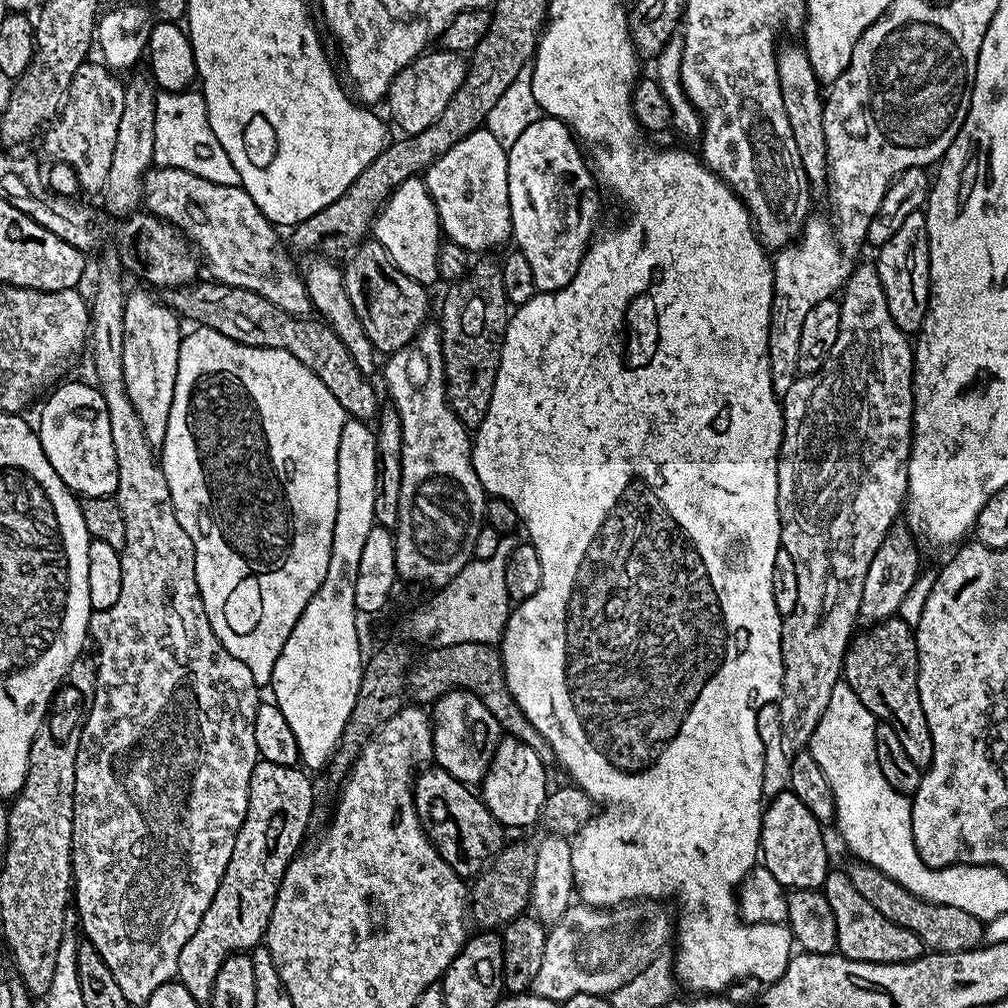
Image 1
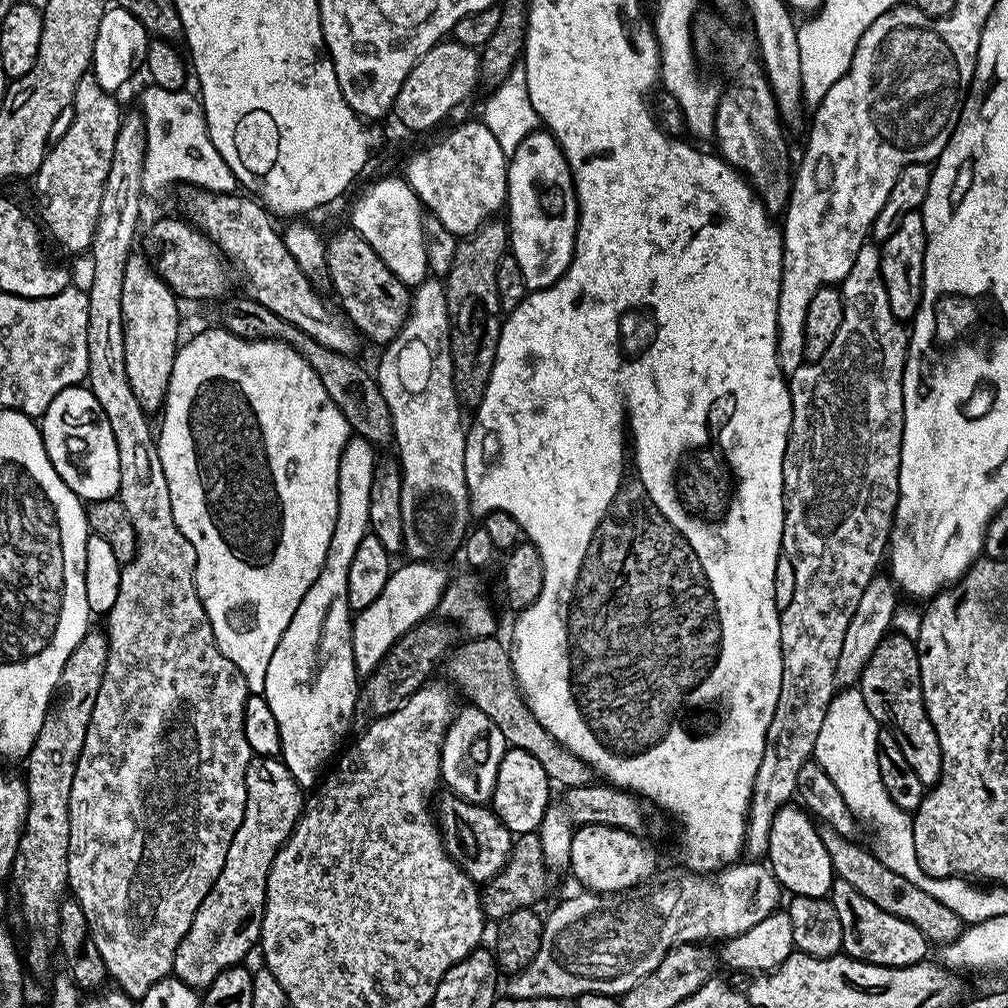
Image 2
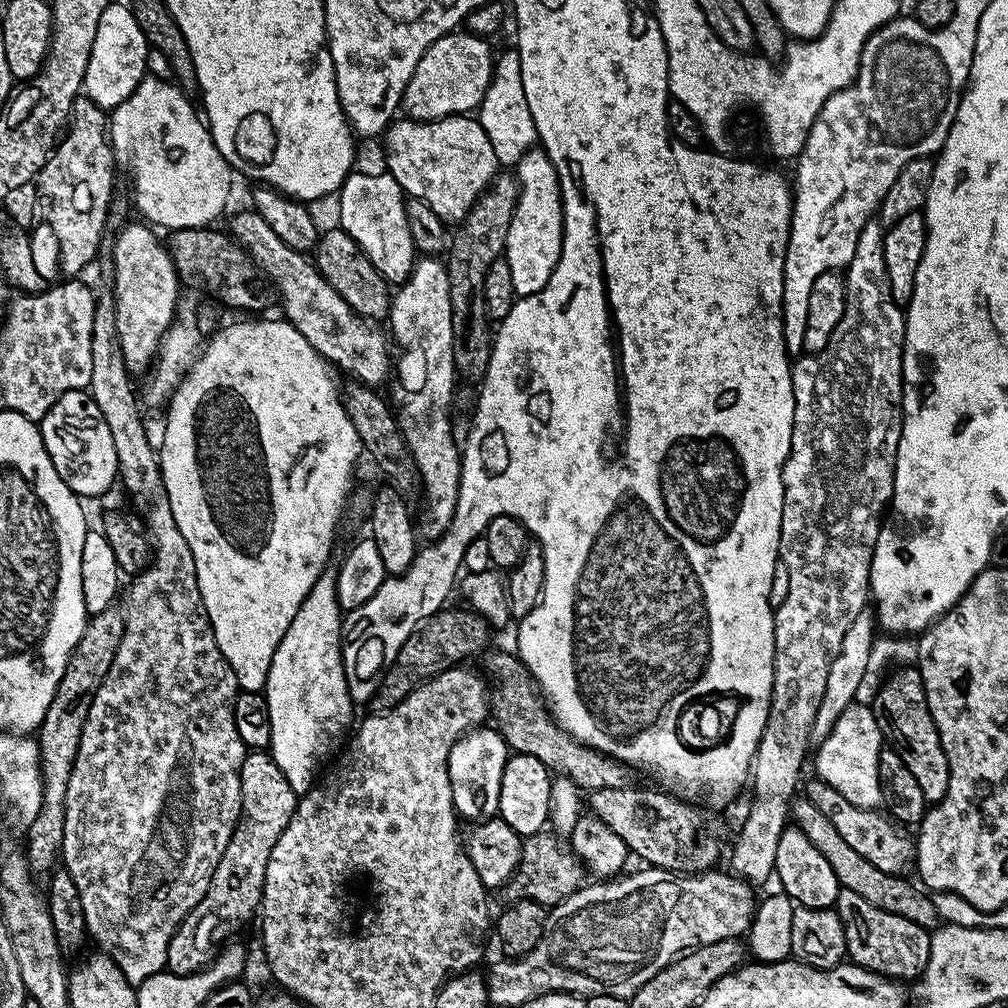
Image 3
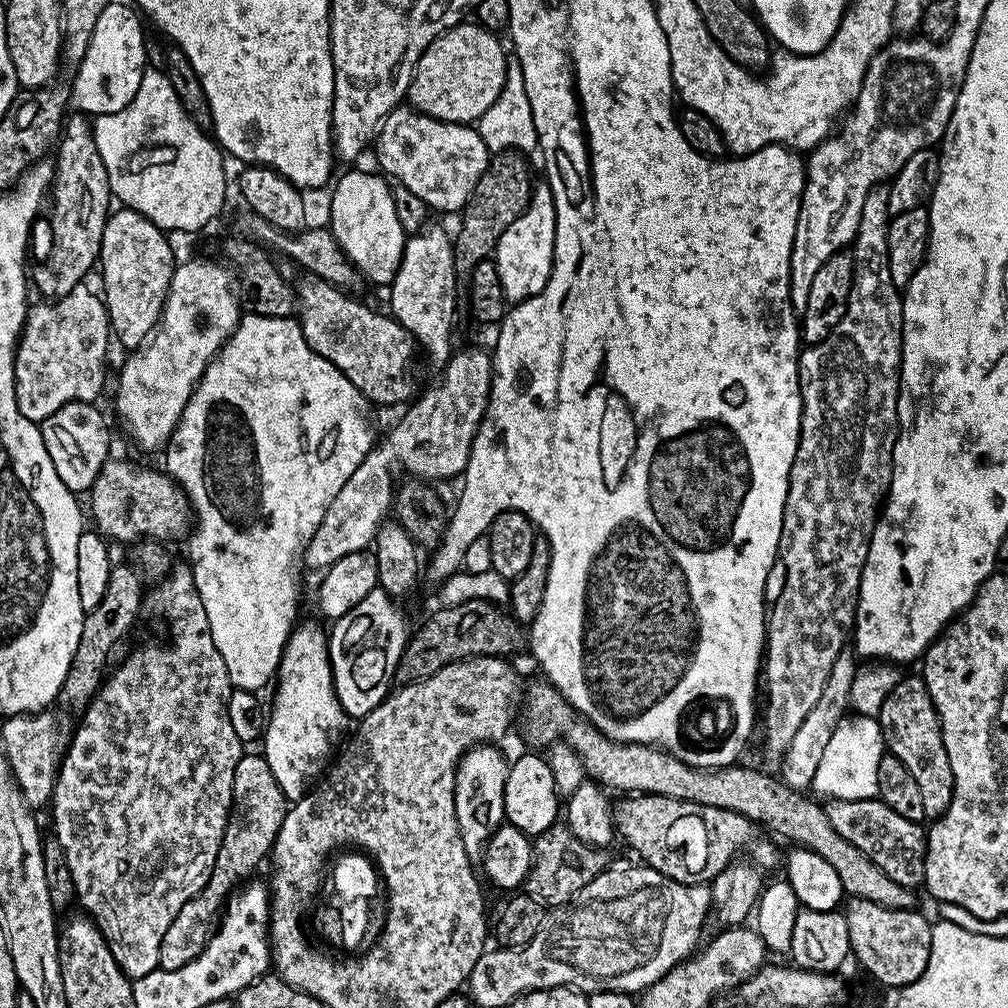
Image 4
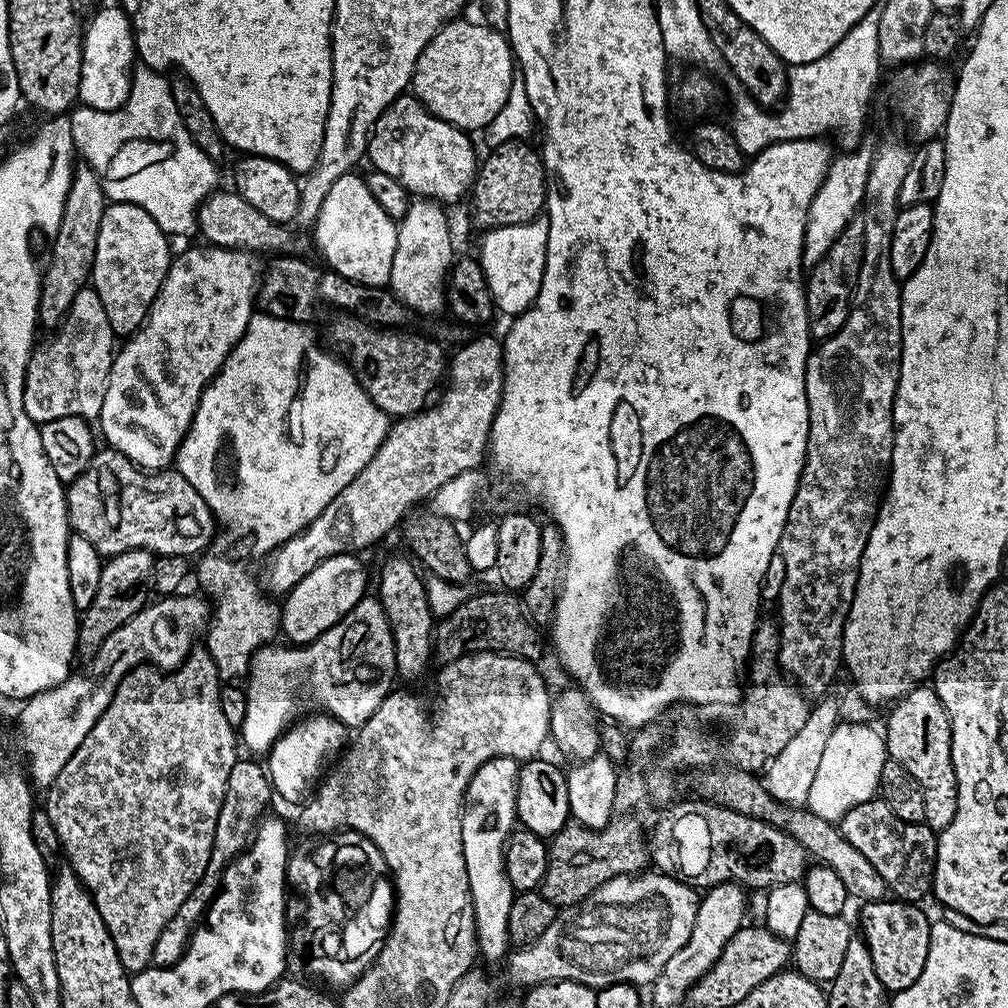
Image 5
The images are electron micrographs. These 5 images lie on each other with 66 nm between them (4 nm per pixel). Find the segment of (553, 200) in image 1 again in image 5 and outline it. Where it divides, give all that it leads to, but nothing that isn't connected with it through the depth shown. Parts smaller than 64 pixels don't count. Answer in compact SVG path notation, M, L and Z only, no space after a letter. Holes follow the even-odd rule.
M547 219L527 220L525 224L504 224L483 233L478 259L490 286L492 301L501 313L515 318L531 308L542 286L542 274L546 266Z

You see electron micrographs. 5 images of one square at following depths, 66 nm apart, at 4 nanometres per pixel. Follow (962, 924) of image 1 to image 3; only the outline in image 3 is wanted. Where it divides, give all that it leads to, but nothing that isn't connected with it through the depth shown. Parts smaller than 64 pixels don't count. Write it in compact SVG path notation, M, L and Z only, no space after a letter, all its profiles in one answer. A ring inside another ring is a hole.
M805 798L793 799L790 805L790 820L795 827L802 830L802 834L806 834L806 838L810 838L810 842L814 842L814 846L818 846L818 854L822 854L822 858L830 862L830 870L834 870L841 888L854 890L854 894L866 898L870 906L878 906L878 910L886 910L886 914L898 914L898 918L906 918L923 928L932 930L941 923L936 901L923 887L915 883L912 885L903 875L883 873L873 863L862 858L838 834L837 827L814 806L813 802Z

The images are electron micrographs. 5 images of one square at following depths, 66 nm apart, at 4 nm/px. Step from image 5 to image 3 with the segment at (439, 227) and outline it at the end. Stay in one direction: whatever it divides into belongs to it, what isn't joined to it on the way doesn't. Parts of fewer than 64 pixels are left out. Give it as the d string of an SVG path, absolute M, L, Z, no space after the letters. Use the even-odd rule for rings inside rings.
M427 256L417 259L408 279L395 289L390 309L390 321L394 344L404 353L394 360L394 383L391 385L391 403L398 417L398 427L404 433L404 441L408 443L408 451L412 453L412 461L420 472L424 509L415 517L414 527L425 541L436 542L440 535L448 532L450 522L454 518L454 510L460 493L460 458L461 445L456 444L456 436L452 433L452 420L448 411L452 408L452 391L456 388L458 373L454 362L454 318L450 306L450 278L448 265L443 259Z

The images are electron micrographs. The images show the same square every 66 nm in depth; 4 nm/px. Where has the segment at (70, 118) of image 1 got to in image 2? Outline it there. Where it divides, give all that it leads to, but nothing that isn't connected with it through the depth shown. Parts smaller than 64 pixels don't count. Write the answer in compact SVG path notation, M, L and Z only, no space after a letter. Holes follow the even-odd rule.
M92 74L81 78L70 105L72 121L61 134L60 141L58 136L50 151L44 155L42 166L34 177L40 216L56 235L57 242L68 252L87 253L92 247L98 206L102 202L106 174L110 174L114 142L118 138L122 119L122 111L115 99L117 97L103 89Z

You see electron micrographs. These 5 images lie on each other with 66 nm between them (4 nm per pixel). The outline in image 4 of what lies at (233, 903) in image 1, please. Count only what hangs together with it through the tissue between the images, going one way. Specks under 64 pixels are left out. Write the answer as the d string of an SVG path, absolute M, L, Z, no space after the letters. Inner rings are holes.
M241 755L238 766L234 766L234 786L232 787L232 809L228 812L228 825L218 850L218 858L212 867L206 886L182 910L178 918L170 922L162 938L162 950L158 950L160 968L165 972L186 966L208 945L208 937L225 907L226 901L237 888L253 875L260 863L269 859L272 844L276 841L278 830L288 812L290 801L284 796L270 774L270 766L263 755Z

